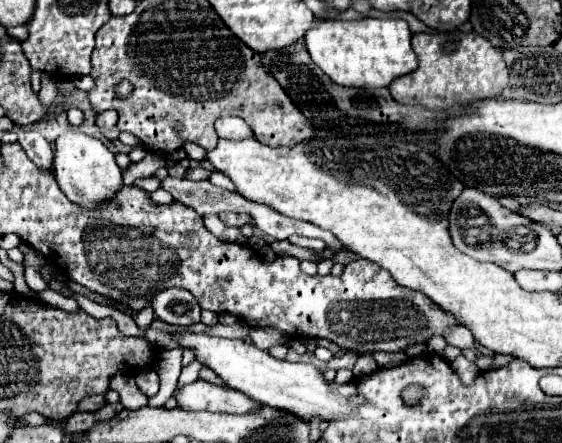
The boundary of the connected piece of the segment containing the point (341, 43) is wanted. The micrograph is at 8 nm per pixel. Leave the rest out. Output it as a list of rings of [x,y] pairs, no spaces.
[[[364,18],[364,20],[322,20],[304,36],[312,60],[340,86],[384,88],[396,78],[418,68],[418,58],[410,46],[412,32],[400,18]]]

